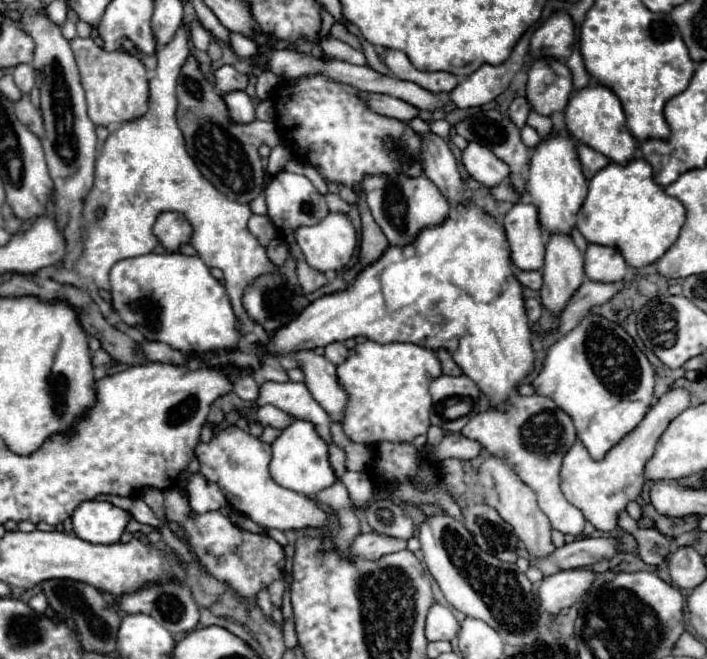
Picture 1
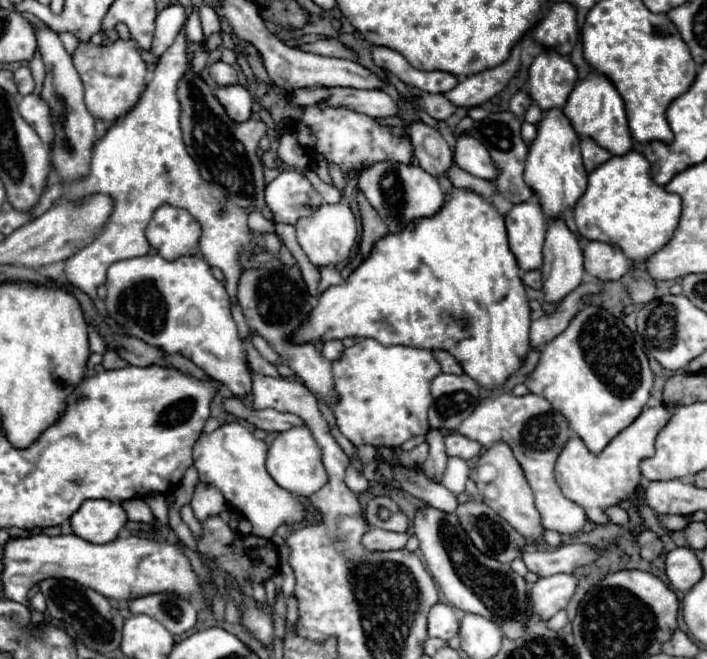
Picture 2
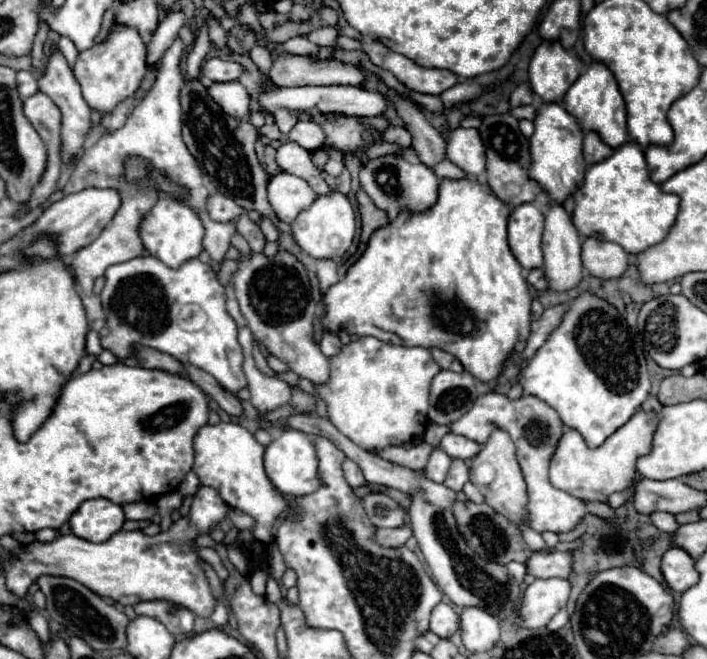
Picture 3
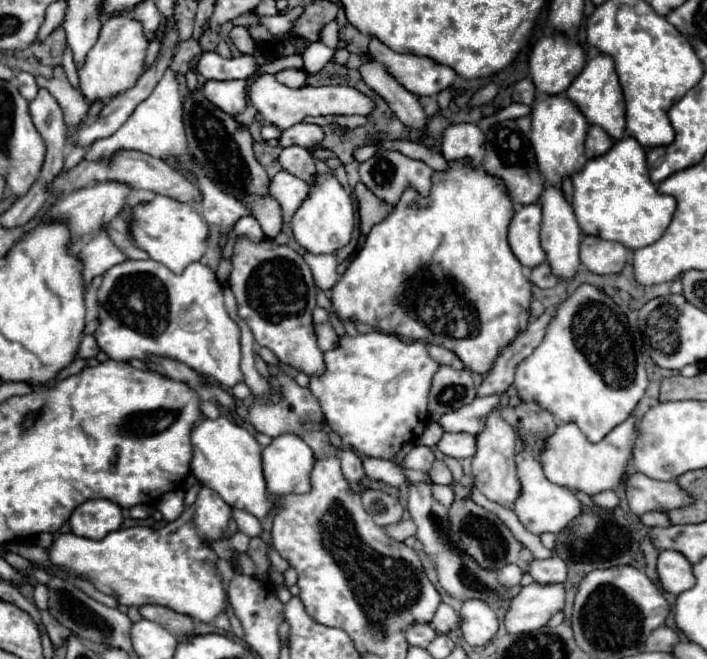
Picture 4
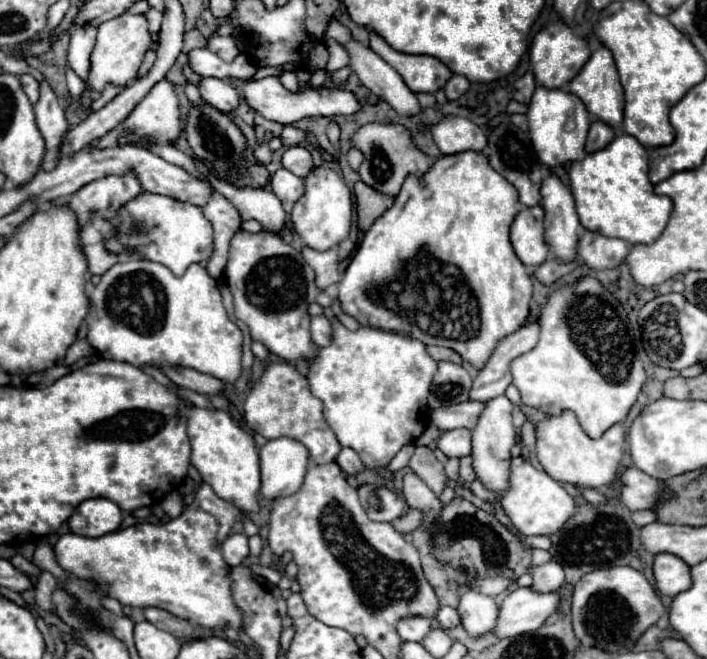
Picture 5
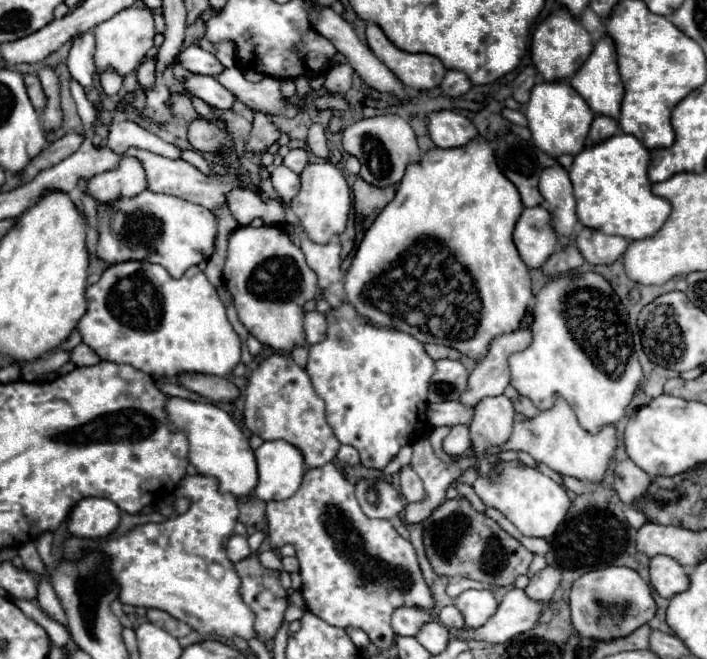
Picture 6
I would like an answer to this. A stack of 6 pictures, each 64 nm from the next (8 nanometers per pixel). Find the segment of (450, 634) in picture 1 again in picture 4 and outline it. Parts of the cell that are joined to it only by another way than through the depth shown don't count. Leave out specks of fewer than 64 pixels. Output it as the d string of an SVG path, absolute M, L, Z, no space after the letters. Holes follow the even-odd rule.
M440 604L434 618L432 618L432 622L430 622L430 626L434 626L434 630L438 634L448 634L448 632L452 632L460 626L460 616L454 612L452 606Z

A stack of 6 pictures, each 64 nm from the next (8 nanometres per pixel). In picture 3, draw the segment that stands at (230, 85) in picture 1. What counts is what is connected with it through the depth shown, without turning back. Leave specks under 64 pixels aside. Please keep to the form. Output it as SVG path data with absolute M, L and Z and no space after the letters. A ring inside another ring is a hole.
M212 58L212 60L206 60L202 66L202 74L208 76L212 82L232 82L232 80L238 80L242 72L244 70L240 64L226 58Z

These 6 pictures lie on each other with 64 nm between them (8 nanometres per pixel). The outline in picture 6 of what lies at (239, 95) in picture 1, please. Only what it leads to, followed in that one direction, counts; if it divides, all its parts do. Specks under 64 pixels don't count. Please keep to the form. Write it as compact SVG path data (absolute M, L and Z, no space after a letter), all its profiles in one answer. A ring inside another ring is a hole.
M192 74L190 78L184 80L184 88L216 110L230 110L232 104L236 102L234 94L230 94L230 90L226 90L214 76Z

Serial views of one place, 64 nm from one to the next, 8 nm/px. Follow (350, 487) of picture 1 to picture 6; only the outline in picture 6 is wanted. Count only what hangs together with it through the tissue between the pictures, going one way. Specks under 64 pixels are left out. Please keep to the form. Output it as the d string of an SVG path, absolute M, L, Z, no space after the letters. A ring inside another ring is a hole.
M342 446L336 458L338 458L338 462L340 462L342 466L358 466L358 464L360 464L358 452L356 452L356 448L352 448L352 446Z

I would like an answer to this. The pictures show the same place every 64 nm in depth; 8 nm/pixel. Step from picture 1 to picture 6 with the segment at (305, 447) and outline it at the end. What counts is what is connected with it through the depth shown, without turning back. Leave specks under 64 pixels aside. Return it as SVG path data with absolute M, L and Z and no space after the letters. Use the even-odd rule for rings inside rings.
M272 440L264 442L254 454L258 462L258 486L254 488L254 496L264 502L290 498L302 484L306 470L302 452L286 440Z

